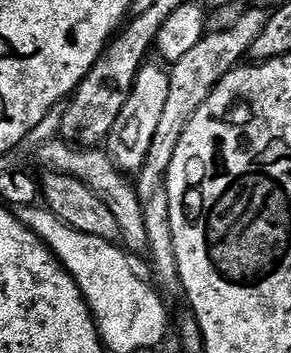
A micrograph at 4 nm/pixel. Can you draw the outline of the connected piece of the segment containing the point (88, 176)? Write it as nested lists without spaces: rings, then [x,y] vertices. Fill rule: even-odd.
[[[56,137],[48,143],[37,147],[34,151],[34,157],[42,165],[48,166],[44,168],[51,168],[57,174],[69,174],[75,178],[84,179],[85,185],[101,198],[102,203],[110,208],[114,219],[118,220],[118,228],[121,229],[119,241],[122,243],[125,251],[143,251],[147,247],[146,223],[143,220],[137,187],[134,185],[133,179],[113,162],[107,149],[81,148],[75,144],[65,142],[61,137]],[[128,178],[131,178],[131,180]]]

